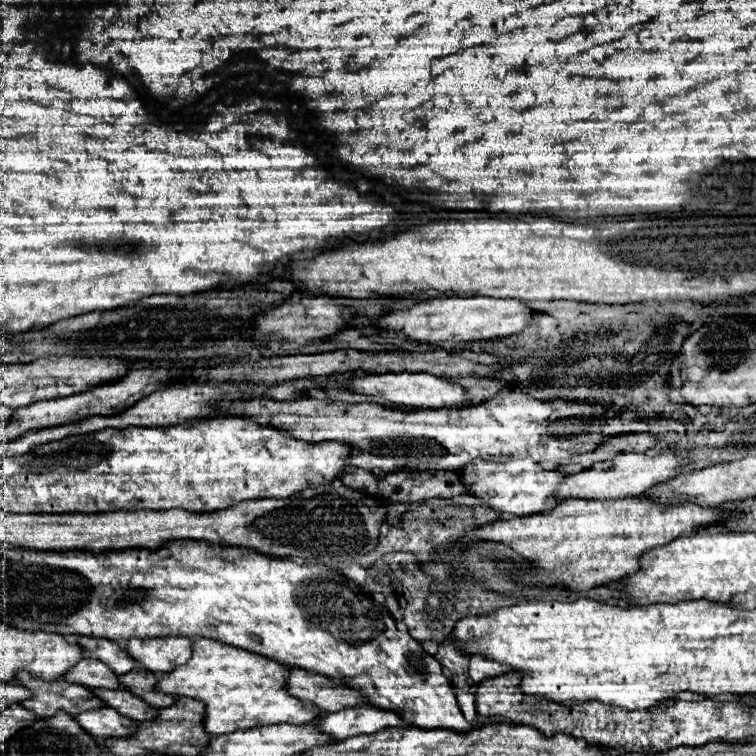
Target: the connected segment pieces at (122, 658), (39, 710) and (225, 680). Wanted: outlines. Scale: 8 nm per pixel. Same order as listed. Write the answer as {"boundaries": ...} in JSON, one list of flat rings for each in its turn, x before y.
{"boundaries":[[[79,635,79,637,75,637,75,643,85,651,85,655,103,661,117,675,119,673,129,673,131,669,137,667,135,661,131,661,131,657,127,657,125,649,121,649,121,645,115,643,115,641,97,639,97,637,81,637]],[[57,679,47,683,45,689,35,691,31,699,21,701,21,705,37,717,51,717,57,711,75,715,83,709,97,709,103,707,103,701,99,701,99,697,95,697,87,687]],[[195,639,191,659,179,669,165,673,155,687,173,697,191,697,203,701,203,729,209,735,275,723,305,725,315,721,321,711,311,703,301,703,285,691,287,671,289,669,285,665,265,659,257,653,227,647,213,639]]]}

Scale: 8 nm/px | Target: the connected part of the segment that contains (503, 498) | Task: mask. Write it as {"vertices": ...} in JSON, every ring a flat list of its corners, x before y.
{"vertices":[[507,459,507,461,475,461,475,465,467,465,461,469,463,477,467,477,467,485,471,485,471,493,489,503,501,515,533,515,555,509,563,499,555,495,557,487,569,477,559,469,543,469,539,463,531,459]]}

